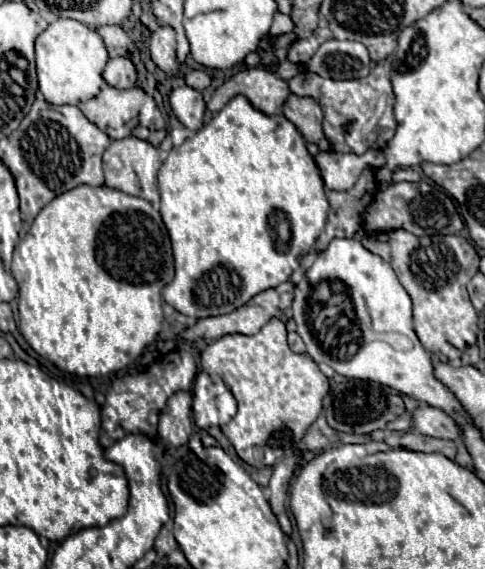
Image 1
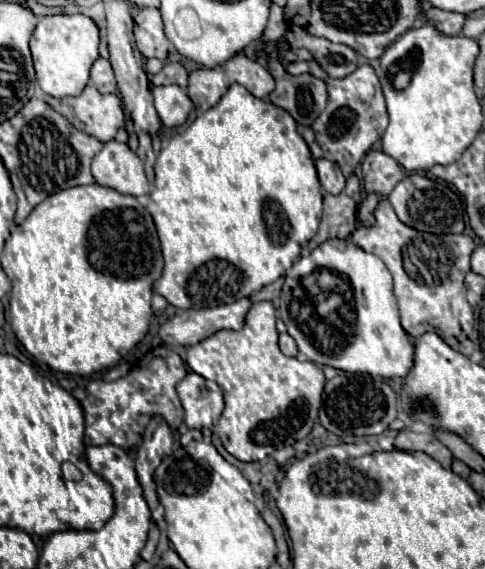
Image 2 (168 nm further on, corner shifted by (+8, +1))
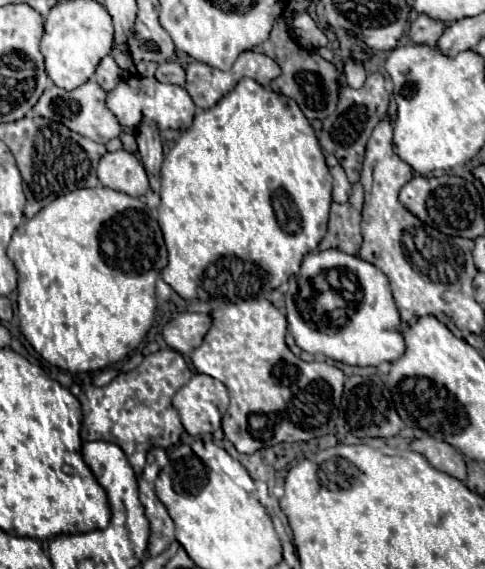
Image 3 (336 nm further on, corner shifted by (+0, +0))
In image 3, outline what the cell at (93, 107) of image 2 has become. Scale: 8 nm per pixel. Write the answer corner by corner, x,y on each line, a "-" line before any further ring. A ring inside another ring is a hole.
89,79
87,83
79,85
73,91
65,91
55,85
49,85
45,89
45,93
41,95
41,99
37,101
37,105
33,107
33,115
63,123
71,131
75,131
95,143
107,143
109,139
115,139
121,133
121,125
119,125
117,117
105,107
105,91
97,85
95,79

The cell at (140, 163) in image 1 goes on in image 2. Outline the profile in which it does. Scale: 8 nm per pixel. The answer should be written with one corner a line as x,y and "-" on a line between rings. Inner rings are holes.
105,142
103,150
93,158
93,176
97,184
123,194
149,194
149,180
145,176
143,162
125,142

